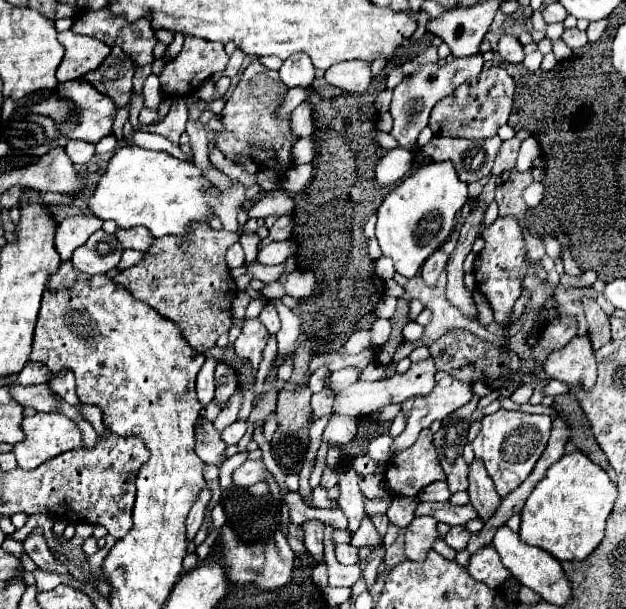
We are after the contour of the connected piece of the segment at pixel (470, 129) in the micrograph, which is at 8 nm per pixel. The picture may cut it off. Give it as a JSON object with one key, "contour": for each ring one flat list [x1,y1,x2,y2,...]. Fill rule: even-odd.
{"contour":[[501,67,483,69,477,79,469,79,463,85,459,85,453,95,441,99,429,119,429,129,433,135,445,135,445,137,465,137,465,139,487,139,497,133,501,125,507,123,507,117,513,109,513,95,515,95,515,83]]}

